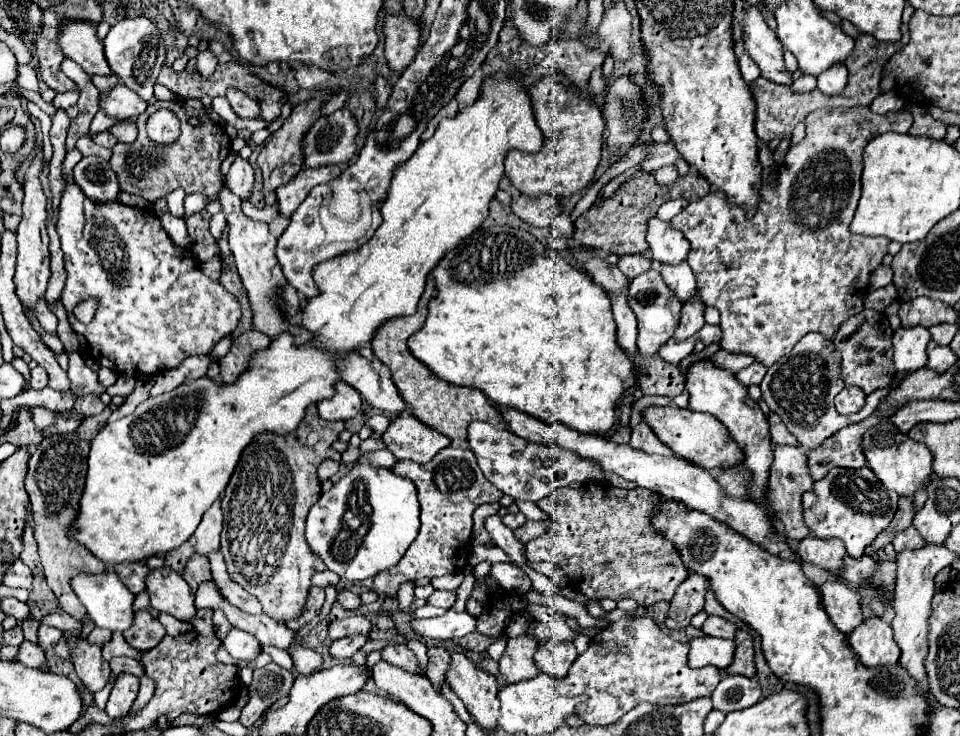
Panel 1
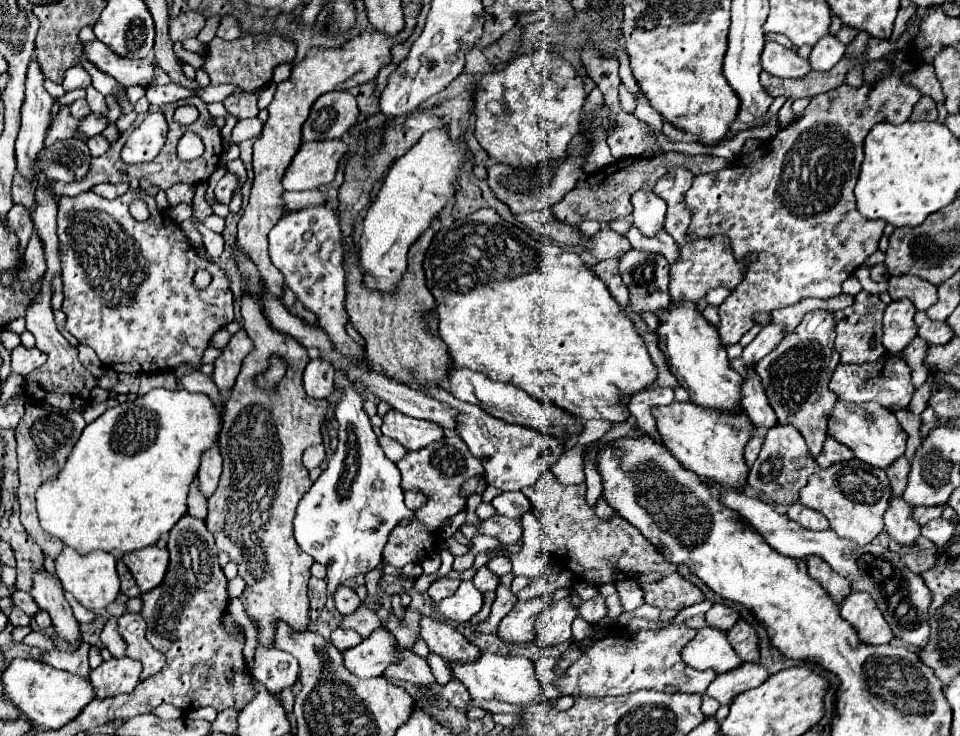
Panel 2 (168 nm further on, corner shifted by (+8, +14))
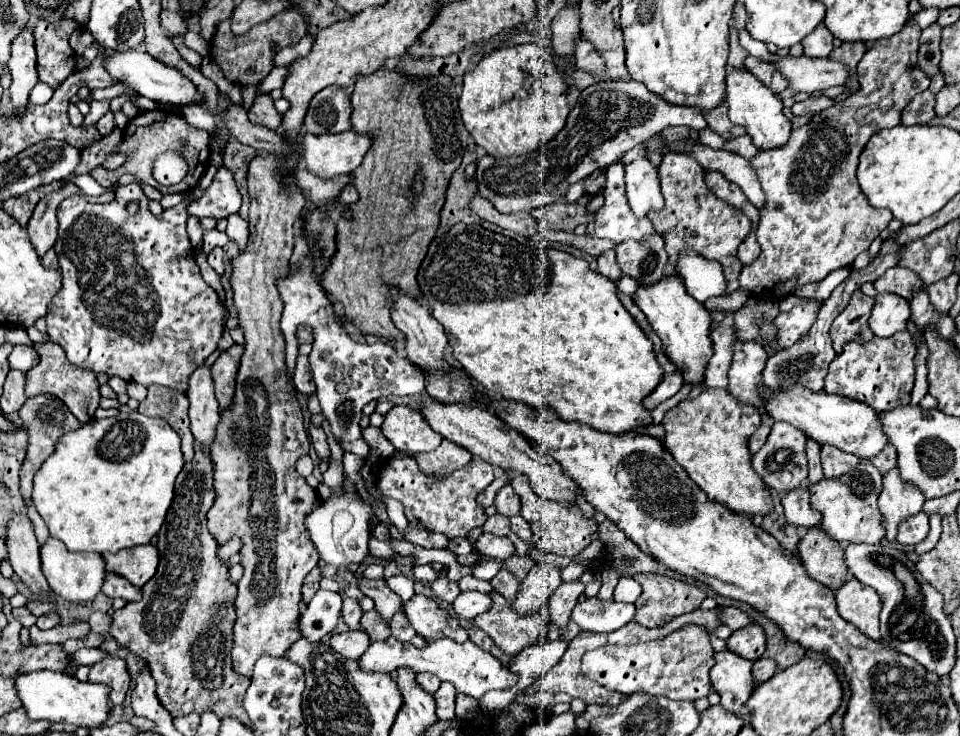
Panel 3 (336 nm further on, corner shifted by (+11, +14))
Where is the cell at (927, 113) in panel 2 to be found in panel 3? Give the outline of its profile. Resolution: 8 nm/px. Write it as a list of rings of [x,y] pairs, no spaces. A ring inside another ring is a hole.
[[[924,90],[916,94],[902,110],[902,124],[904,126],[928,124],[932,116],[934,116],[934,94],[930,90]]]

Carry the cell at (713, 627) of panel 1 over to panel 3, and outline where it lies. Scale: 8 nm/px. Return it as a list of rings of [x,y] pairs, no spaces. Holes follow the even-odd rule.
[[[724,608],[722,624],[728,626],[730,630],[740,630],[740,628],[752,624],[752,620],[748,618],[746,612],[742,612],[742,610],[738,610],[738,608]]]

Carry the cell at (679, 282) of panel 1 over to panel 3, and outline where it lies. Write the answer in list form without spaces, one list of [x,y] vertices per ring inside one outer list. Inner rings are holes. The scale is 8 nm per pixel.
[[[614,162],[606,170],[606,190],[604,190],[604,206],[596,214],[596,238],[608,238],[616,244],[624,240],[640,240],[644,234],[652,234],[652,224],[648,218],[636,218],[628,206],[624,194],[624,168],[620,162]]]

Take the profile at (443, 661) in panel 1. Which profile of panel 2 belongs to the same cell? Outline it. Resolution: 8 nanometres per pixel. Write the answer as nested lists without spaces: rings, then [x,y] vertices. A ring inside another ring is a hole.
[[[407,608],[405,622],[399,622],[399,620],[391,614],[391,616],[389,616],[387,630],[397,638],[399,646],[413,648],[413,646],[415,646],[415,642],[419,640],[419,634],[421,634],[419,622],[421,622],[421,614],[419,614],[415,608]]]

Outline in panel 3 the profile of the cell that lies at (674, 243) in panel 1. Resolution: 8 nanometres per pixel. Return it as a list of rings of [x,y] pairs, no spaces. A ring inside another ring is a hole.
[[[636,146],[620,156],[624,164],[624,180],[626,180],[626,198],[632,212],[642,218],[648,210],[660,210],[664,206],[660,194],[658,166],[654,166],[646,158],[646,148]]]

